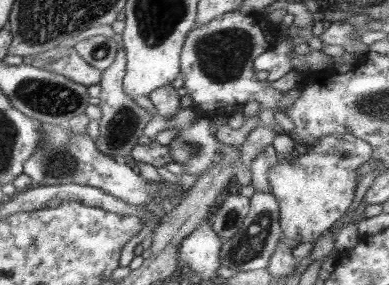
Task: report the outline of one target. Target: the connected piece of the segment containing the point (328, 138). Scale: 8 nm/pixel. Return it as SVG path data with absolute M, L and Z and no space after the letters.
M345 132L321 136L317 142L308 148L308 153L294 155L293 160L281 160L268 169L268 184L271 186L270 194L275 196L279 204L280 228L283 237L287 240L301 241L302 244L317 242L325 232L329 231L349 210L355 198L356 187L359 182L357 169L373 157L373 146L369 142Z

